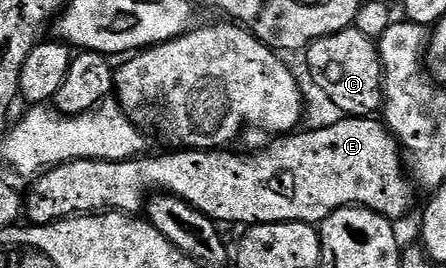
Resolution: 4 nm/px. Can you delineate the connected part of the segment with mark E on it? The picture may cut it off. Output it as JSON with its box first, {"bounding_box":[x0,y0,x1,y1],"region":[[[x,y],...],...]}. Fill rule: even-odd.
{"bounding_box":[22,117,417,225],"region":[[[340,117],[337,123],[328,123],[325,127],[314,128],[313,131],[304,130],[300,129],[295,133],[281,134],[279,137],[273,138],[276,140],[269,147],[264,145],[248,153],[252,155],[235,155],[232,149],[213,149],[210,151],[172,149],[169,155],[145,154],[143,157],[120,159],[118,161],[110,161],[109,159],[71,159],[68,163],[47,168],[47,170],[31,180],[32,188],[29,189],[28,195],[26,191],[22,199],[22,211],[26,216],[27,222],[32,225],[56,223],[59,219],[71,219],[73,215],[99,215],[105,211],[120,211],[124,215],[139,216],[145,210],[145,204],[148,200],[157,193],[172,195],[174,198],[180,198],[182,201],[188,202],[190,206],[193,206],[199,213],[205,214],[206,217],[212,219],[217,225],[224,225],[224,223],[244,223],[243,225],[255,225],[258,223],[310,223],[319,225],[323,223],[326,217],[330,217],[335,211],[343,207],[365,207],[382,217],[399,221],[411,209],[412,202],[416,199],[415,193],[417,194],[417,192],[414,190],[411,178],[406,174],[406,163],[402,158],[402,148],[393,137],[392,132],[384,126],[379,118]]]}

